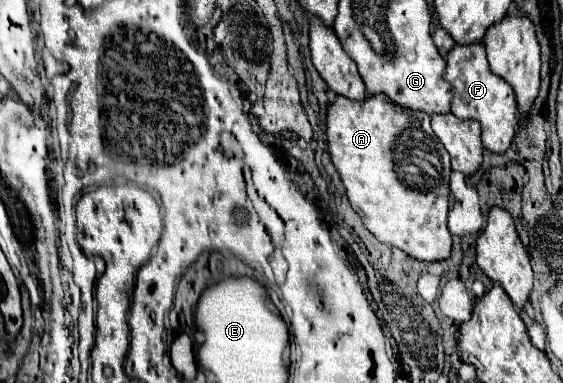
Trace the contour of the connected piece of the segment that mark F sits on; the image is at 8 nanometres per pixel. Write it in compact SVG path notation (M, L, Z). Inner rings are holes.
M481 42L461 46L457 44L447 54L447 68L445 68L445 80L451 82L457 96L453 96L451 112L457 118L473 118L481 122L481 140L483 146L491 152L503 154L517 132L519 126L519 112L517 112L517 100L513 88L501 80L501 76L493 74L487 58L485 58L485 46Z

